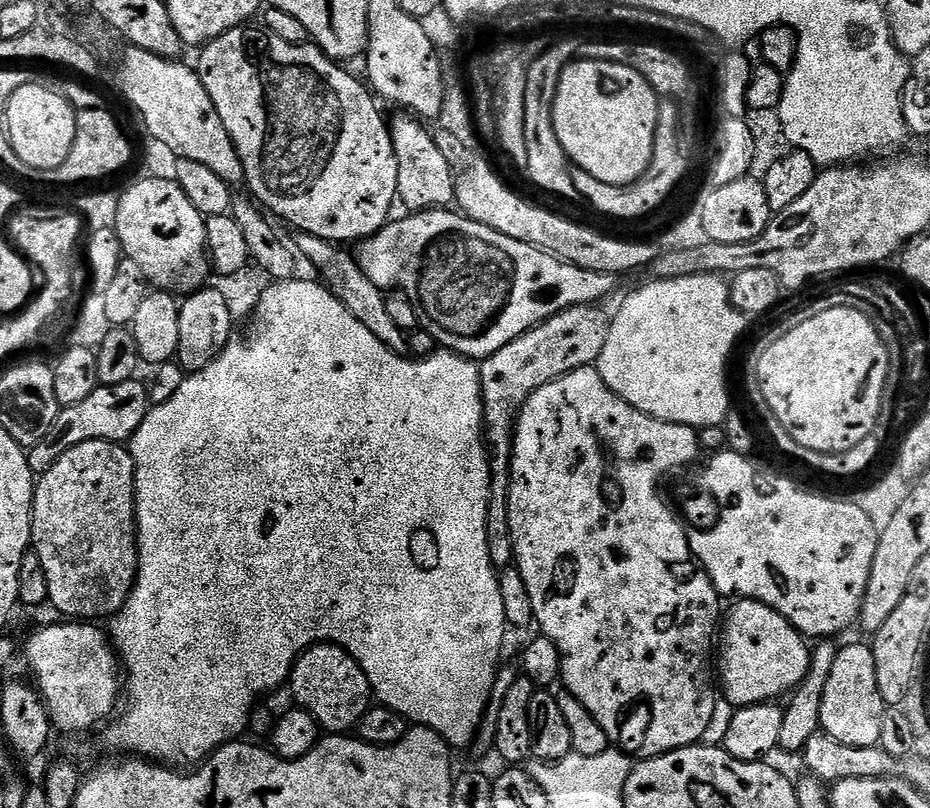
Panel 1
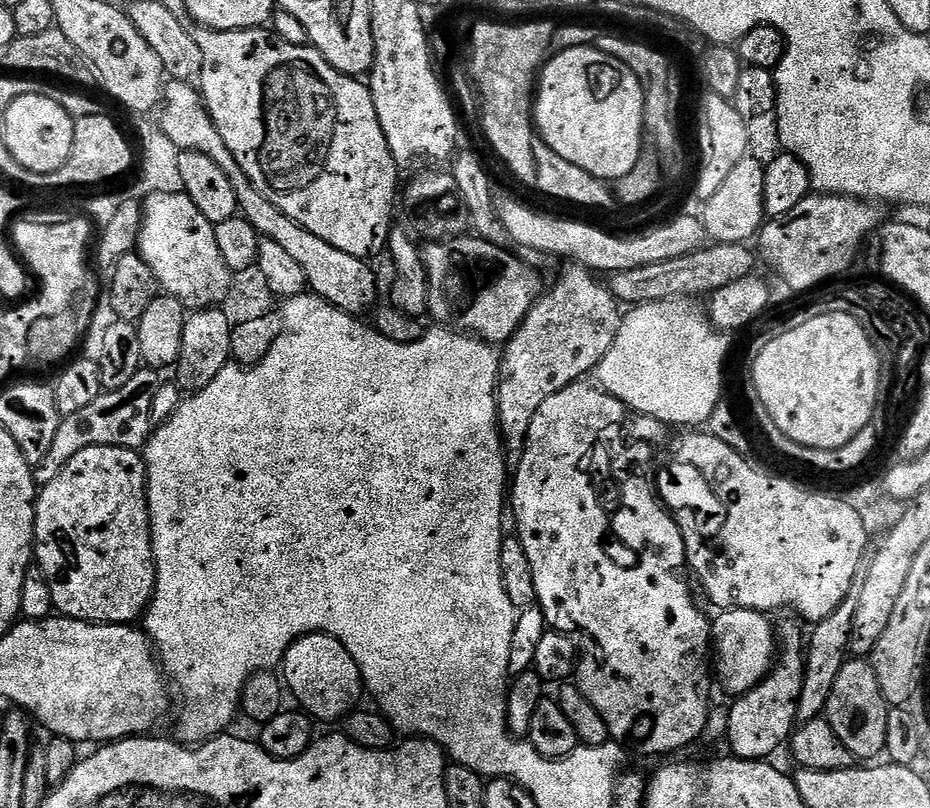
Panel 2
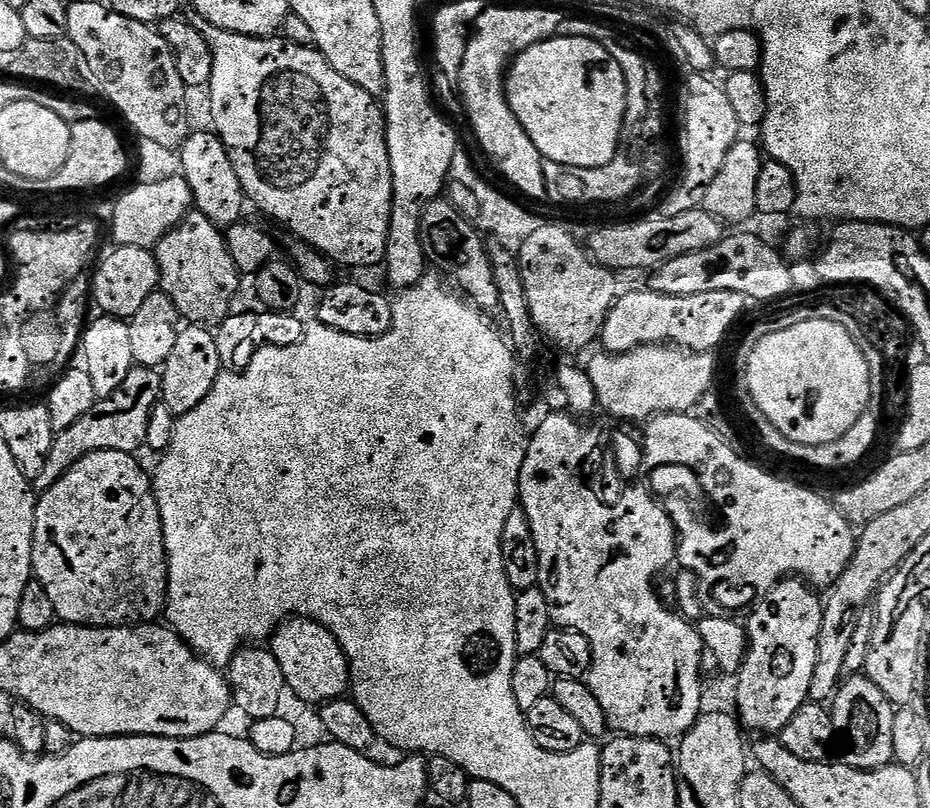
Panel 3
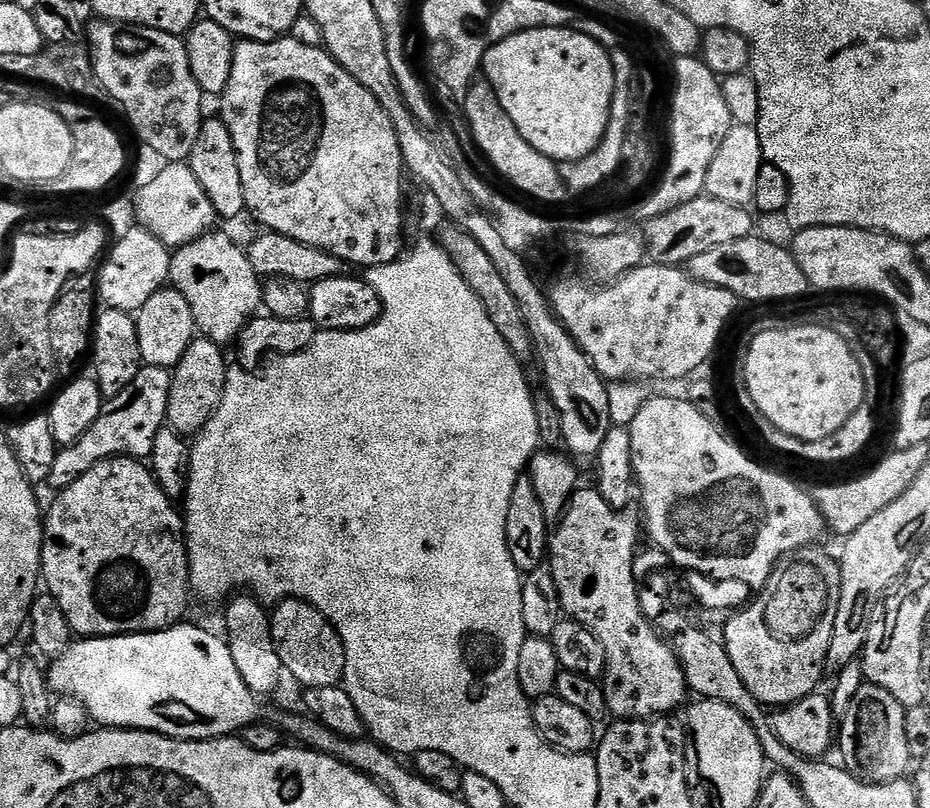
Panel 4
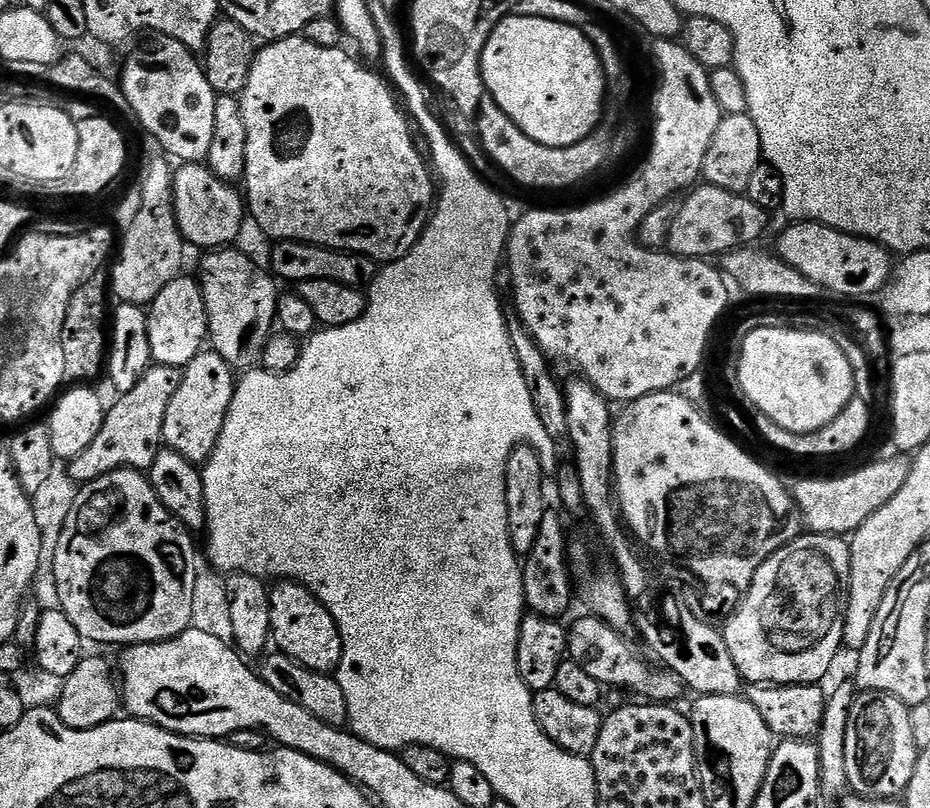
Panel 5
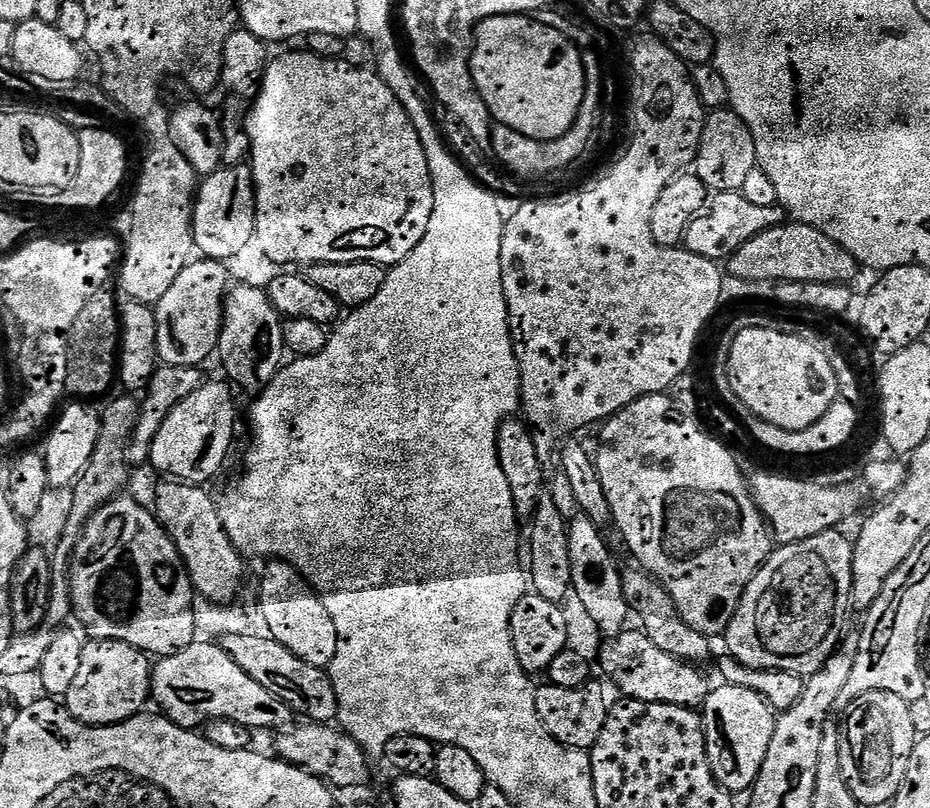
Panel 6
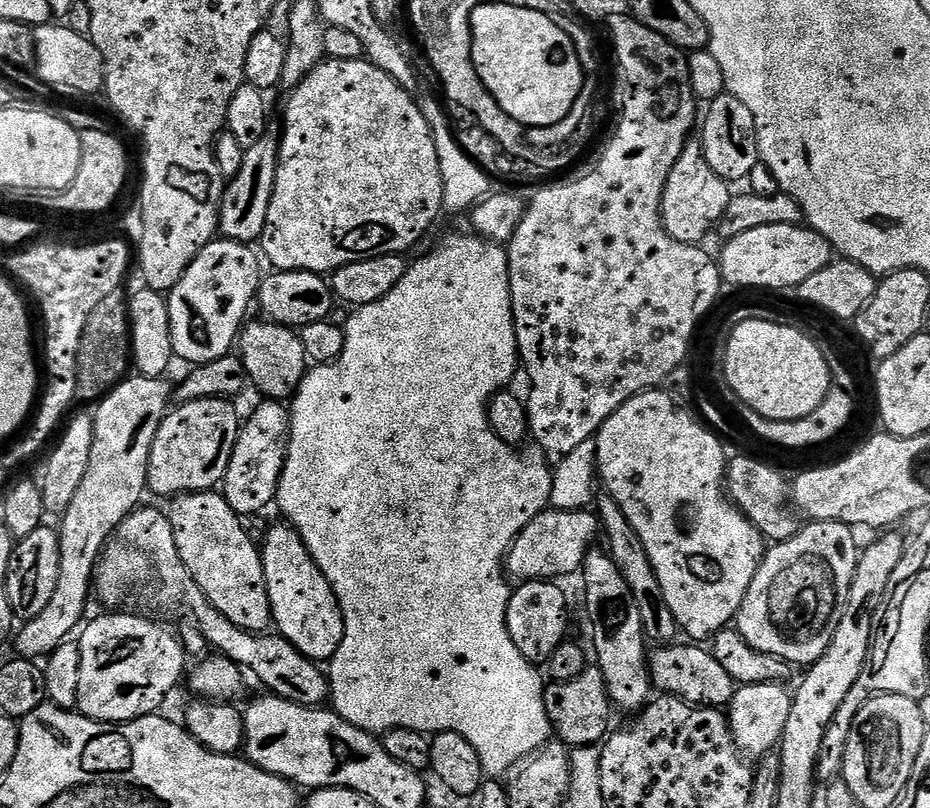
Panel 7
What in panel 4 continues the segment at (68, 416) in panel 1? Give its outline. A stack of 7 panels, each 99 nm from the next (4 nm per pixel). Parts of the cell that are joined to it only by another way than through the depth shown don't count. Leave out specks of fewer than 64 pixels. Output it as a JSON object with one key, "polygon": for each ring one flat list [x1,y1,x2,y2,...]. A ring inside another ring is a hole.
{"polygon":[[158,366,141,367,139,374,114,398,105,400,104,408,98,414,94,426,78,438,78,442,63,445,54,458,54,467,50,470,48,484,57,490,70,486,86,474,98,462,110,460,114,456,129,458,151,457,154,438,160,428,165,427,170,402,172,373]]}

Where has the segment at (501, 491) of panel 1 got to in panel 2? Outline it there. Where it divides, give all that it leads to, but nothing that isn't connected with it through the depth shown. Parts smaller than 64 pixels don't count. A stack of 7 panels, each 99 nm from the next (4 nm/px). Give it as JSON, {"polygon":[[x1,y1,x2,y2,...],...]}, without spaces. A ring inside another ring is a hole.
{"polygon":[[576,266,573,269,573,272,562,273,557,278,556,285,549,292,547,289,533,303,531,310,520,324,520,329,502,348,500,376,496,380,496,417,500,423,500,438,504,441,504,455,509,469,512,470,522,462,522,454,530,434,530,422,534,422,538,406,542,406,542,402,546,402,550,394,558,394,558,390,583,381,587,377,584,376,587,372,588,375,595,373,610,346,614,346,614,338,620,329,622,312,619,312,621,309,618,307,618,301,612,295,607,283,600,281,599,284,596,281,599,279,583,267]]}

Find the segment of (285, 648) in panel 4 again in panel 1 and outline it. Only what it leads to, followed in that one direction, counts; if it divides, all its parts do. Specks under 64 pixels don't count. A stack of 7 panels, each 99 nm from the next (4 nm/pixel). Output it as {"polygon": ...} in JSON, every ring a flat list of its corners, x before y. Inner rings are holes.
{"polygon":[[315,644,313,648,308,648,305,652,296,660,296,663,292,665,292,675,290,677,290,693,295,700,295,703,299,705,299,707,303,708,304,711,311,714,311,716,316,719,317,722,320,723,321,729,325,733,328,734,348,734,353,731,359,725,360,720,365,714,368,712,370,705,374,700,374,693,372,687,370,686,370,682,366,678,366,674,362,670,362,666,358,666,358,662,354,657,351,656,346,650,342,650,338,647,337,644]]}

